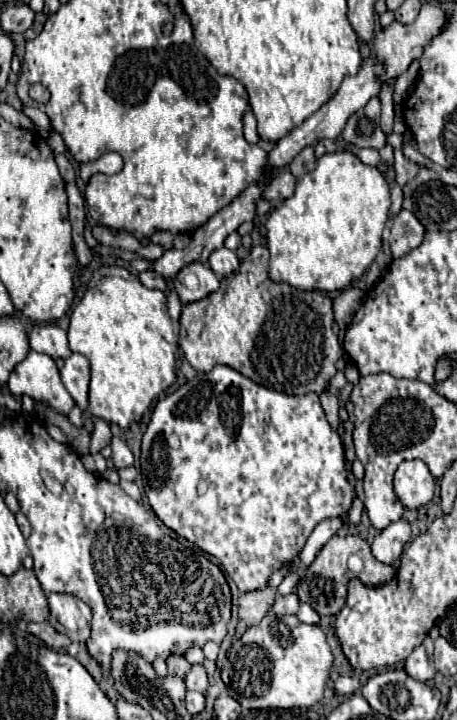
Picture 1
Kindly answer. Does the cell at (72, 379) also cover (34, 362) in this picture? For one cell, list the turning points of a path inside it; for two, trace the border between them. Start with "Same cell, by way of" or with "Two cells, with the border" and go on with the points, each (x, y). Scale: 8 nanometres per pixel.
Two cells, with the border (59, 365), (61, 381), (63, 382), (65, 389), (67, 389), (67, 391), (70, 393), (70, 396), (73, 397), (73, 399), (75, 400), (76, 404)

